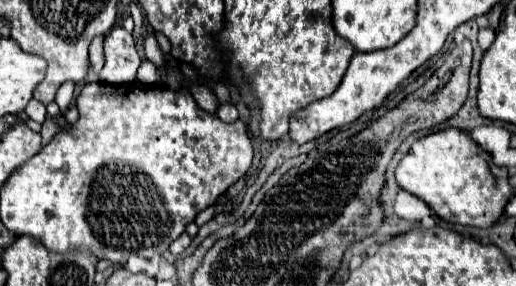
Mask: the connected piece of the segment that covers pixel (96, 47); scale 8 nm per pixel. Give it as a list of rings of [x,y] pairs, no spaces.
[[[97,35],[91,45],[89,45],[89,59],[91,59],[91,67],[95,73],[101,71],[101,65],[103,65],[103,35]]]

